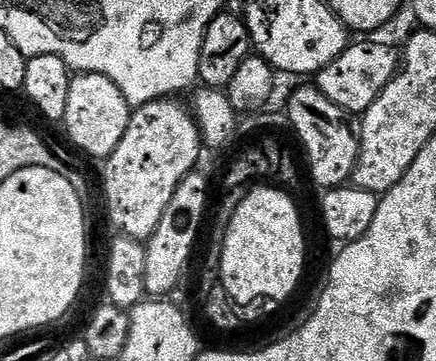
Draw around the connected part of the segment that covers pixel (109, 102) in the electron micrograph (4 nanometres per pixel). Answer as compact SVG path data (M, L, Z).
M77 73L70 84L70 100L66 100L66 116L62 123L63 129L68 129L68 138L84 154L92 158L106 160L118 148L122 136L126 136L126 128L132 119L133 107L129 106L126 96L118 92L118 88L106 76L101 74Z

